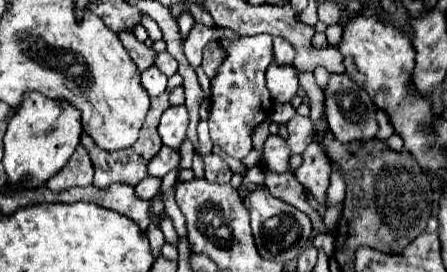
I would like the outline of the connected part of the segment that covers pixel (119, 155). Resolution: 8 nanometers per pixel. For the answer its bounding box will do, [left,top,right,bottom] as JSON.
[81,73,183,189]

